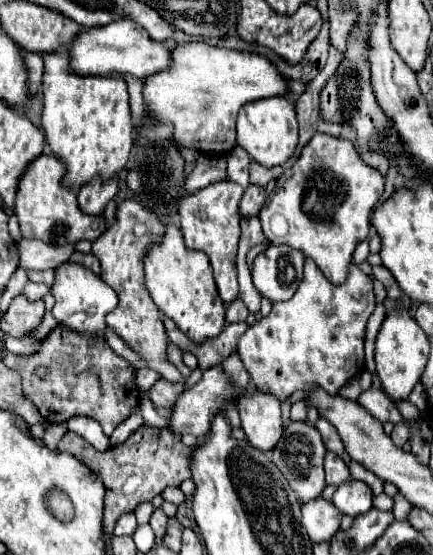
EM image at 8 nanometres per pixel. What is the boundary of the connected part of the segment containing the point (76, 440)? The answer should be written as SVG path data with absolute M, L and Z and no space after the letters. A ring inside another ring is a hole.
M139 427L127 441L107 451L97 451L77 433L67 431L59 441L59 451L67 451L81 459L105 485L105 513L103 531L107 537L113 535L113 527L123 513L131 513L141 501L151 501L167 487L179 487L181 481L189 479L189 453L191 449L181 443L181 437L169 433L169 429Z

